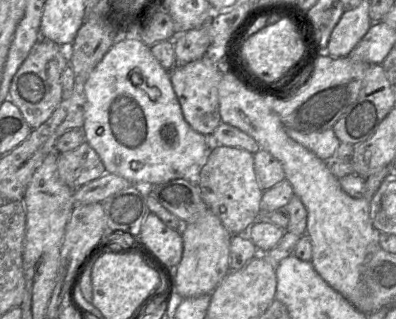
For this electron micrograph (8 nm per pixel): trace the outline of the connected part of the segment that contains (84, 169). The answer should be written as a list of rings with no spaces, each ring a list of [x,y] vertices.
[[[88,142],[57,155],[58,174],[63,183],[75,190],[106,173],[104,164]]]

